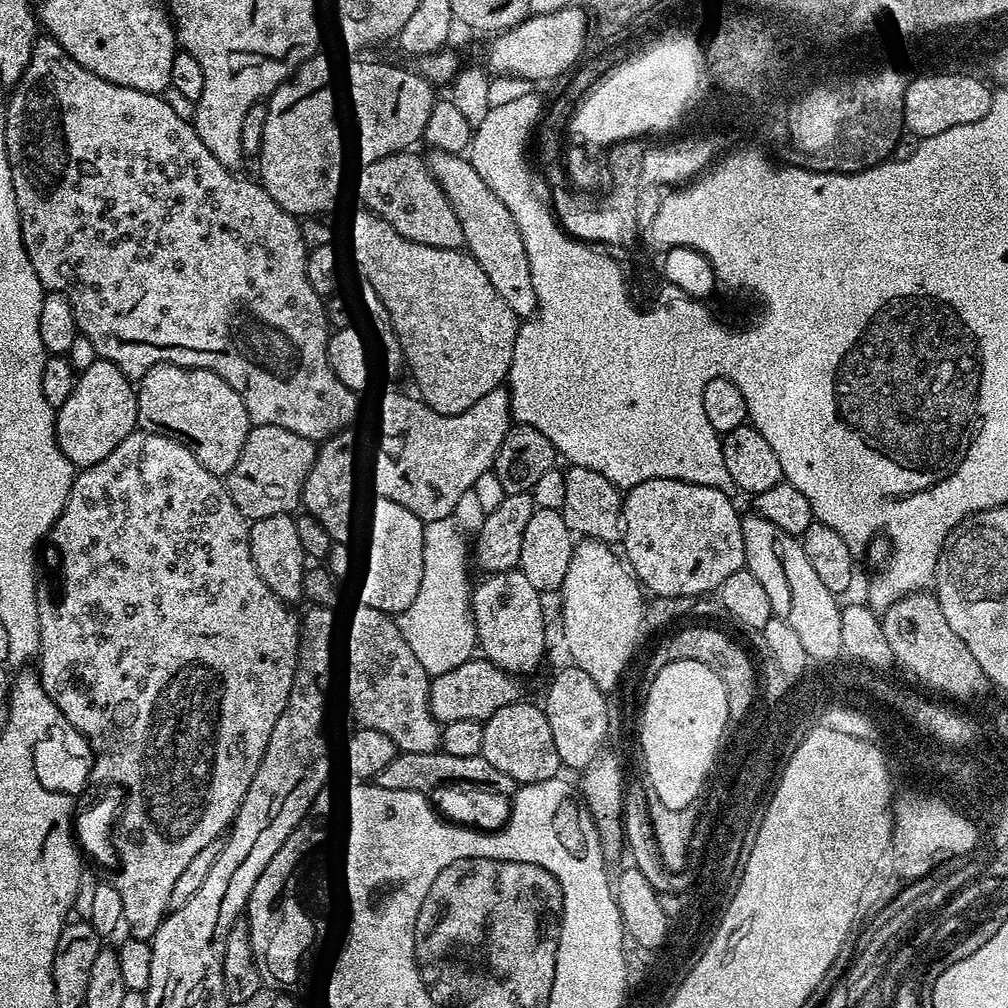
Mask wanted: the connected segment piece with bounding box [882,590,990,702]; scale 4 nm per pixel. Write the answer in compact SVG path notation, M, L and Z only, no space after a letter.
M931 591L911 592L909 596L897 600L883 613L882 623L886 642L890 642L890 650L894 654L896 664L904 667L910 675L917 676L929 688L924 687L929 693L939 694L952 702L960 702L958 700L976 700L990 692L986 674L982 674L982 666L978 666L978 661L975 660L974 654L970 654L966 642L962 642L962 638L958 638L958 634L950 630L950 622L946 622L946 614L942 614L942 606Z

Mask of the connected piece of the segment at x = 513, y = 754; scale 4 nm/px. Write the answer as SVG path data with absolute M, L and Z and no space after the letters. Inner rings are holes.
M517 702L500 711L498 719L495 721L496 748L498 753L500 752L501 760L499 763L502 765L503 771L507 772L513 781L518 780L522 786L537 784L543 780L554 780L561 775L562 749L558 743L556 729L552 723L551 715L541 705L540 708L536 704Z

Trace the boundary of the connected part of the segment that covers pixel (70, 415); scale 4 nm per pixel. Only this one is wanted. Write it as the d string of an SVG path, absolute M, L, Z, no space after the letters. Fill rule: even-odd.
M97 359L90 366L79 369L66 402L54 412L54 437L61 455L69 460L73 469L89 468L122 438L136 428L136 398L133 385L108 360Z

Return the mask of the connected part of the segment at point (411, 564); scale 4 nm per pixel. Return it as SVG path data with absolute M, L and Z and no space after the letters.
M376 498L368 520L364 565L360 568L359 599L363 603L393 614L405 614L421 603L420 591L428 572L428 532L424 524L425 517L416 508L391 498Z

